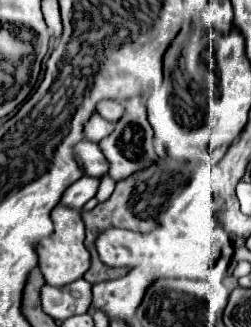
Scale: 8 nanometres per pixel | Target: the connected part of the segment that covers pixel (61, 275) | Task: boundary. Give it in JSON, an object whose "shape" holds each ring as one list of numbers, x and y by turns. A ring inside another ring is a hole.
{"shape":[[56,206,52,210,52,222,54,222,54,232,52,236,38,246,38,256,40,256,40,270,46,278,46,284,50,286,66,286,72,284,74,280,82,278,86,270,90,270,90,252,84,246,84,222,80,218,80,212]]}

